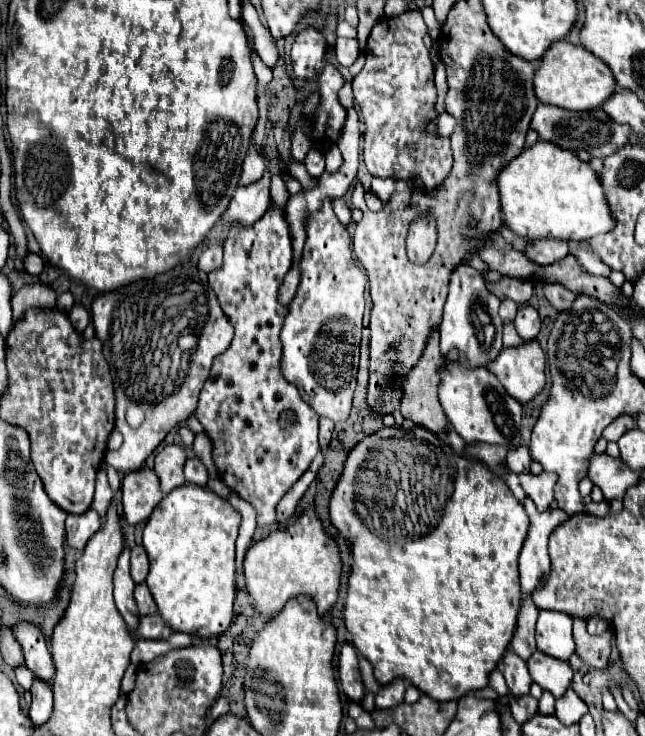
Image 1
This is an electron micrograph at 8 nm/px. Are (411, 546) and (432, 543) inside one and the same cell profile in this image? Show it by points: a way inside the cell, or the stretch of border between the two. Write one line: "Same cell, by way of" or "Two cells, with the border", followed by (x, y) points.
Same cell, by way of (422, 546)

